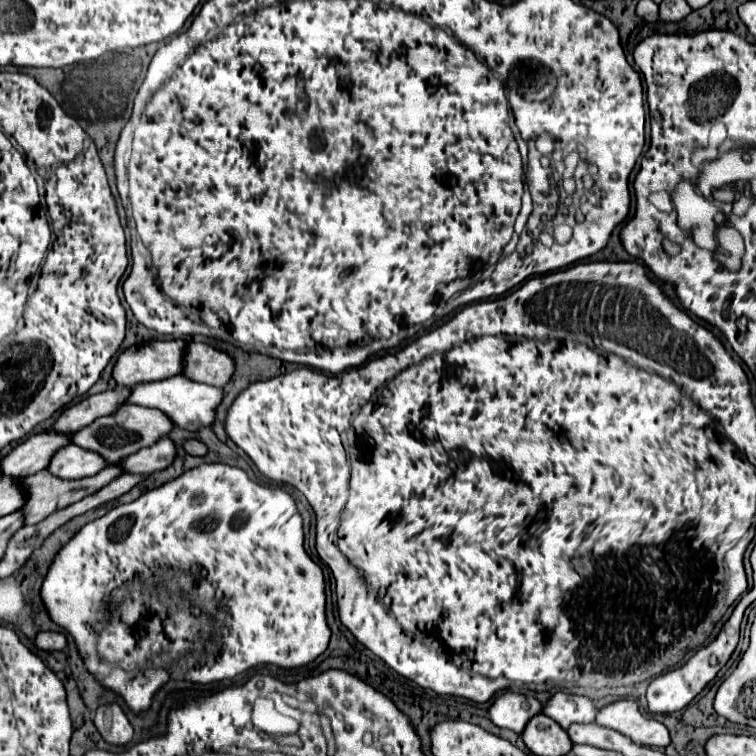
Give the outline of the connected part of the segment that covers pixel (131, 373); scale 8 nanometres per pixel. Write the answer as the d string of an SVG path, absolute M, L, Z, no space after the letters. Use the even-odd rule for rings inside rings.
M153 340L137 348L127 348L117 356L113 380L119 386L135 386L139 382L171 378L181 372L183 346L183 340Z

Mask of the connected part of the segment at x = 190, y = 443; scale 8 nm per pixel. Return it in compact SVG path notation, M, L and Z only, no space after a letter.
M185 440L185 442L181 444L181 448L183 448L187 454L191 454L191 456L203 456L203 454L207 452L205 444L201 444L199 440Z

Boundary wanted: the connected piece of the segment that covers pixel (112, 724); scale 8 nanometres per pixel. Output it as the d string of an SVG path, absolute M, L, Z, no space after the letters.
M117 704L101 706L95 714L95 726L101 738L113 746L125 746L133 738L133 728Z

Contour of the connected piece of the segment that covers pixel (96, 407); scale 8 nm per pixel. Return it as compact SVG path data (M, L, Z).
M121 388L87 396L81 402L65 408L63 414L51 424L51 428L59 428L59 432L79 432L81 428L89 426L95 418L115 412L119 404L123 404L123 400L129 396L129 390L131 388Z

